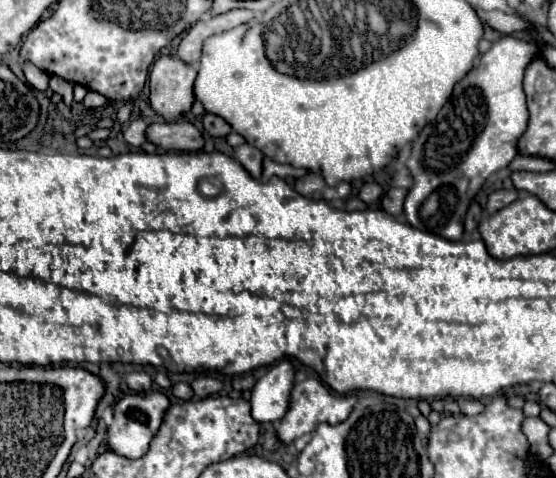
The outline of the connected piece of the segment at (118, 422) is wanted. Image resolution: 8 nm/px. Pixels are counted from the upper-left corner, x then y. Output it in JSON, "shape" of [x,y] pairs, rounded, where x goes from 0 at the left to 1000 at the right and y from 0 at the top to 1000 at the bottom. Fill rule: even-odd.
{"shape":[[[277,818],[273,826],[223,826],[205,851],[205,881],[191,897],[191,931],[230,960],[248,960],[266,944],[266,931],[284,902],[295,860],[302,856],[302,831]]]}

